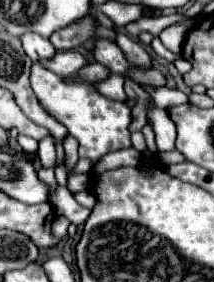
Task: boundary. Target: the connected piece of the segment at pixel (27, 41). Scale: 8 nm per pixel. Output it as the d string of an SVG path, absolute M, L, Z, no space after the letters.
M25 32L25 36L19 38L21 44L23 44L23 50L25 54L33 60L33 62L39 62L39 60L45 60L45 58L51 58L55 54L55 48L49 40L37 36L35 32Z

